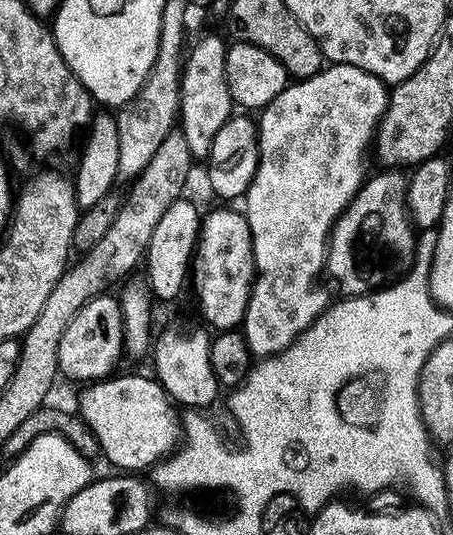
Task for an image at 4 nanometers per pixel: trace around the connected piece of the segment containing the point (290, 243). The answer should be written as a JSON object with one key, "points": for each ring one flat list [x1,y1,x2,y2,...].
{"points":[[335,63,323,66,321,71,317,71,312,77,291,82,283,91,276,96,267,106,261,108,262,119,257,120,258,124,258,168,252,177,250,187,244,196,244,214,250,232,252,233,252,253,254,254,254,283,250,286,250,300,246,315,240,324,240,330,246,336,246,345,251,356,265,357,267,355,278,355,285,347,292,345,292,341,298,338,300,333,307,331,314,323,314,320,330,306,332,296,322,287,314,287,314,278,323,274,326,265,326,249,330,241,330,230,334,228,334,223,340,216,342,210,352,202,356,193,361,189,363,183,368,178,366,171,366,151,371,150,374,142,374,133,378,130,378,122,382,120,382,115,386,112,386,100,388,98,387,84,376,78,372,73,364,69,356,69,352,65]]}

